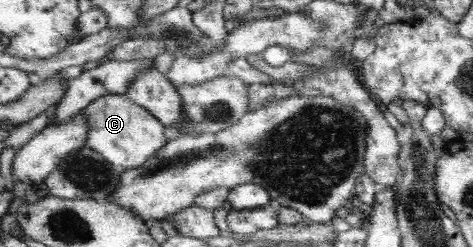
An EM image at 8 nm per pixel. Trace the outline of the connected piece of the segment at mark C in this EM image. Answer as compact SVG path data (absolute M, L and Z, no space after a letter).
M107 95L84 108L84 113L91 122L88 147L96 150L108 162L126 170L139 169L160 150L167 146L167 128L152 113L136 105L124 95Z

